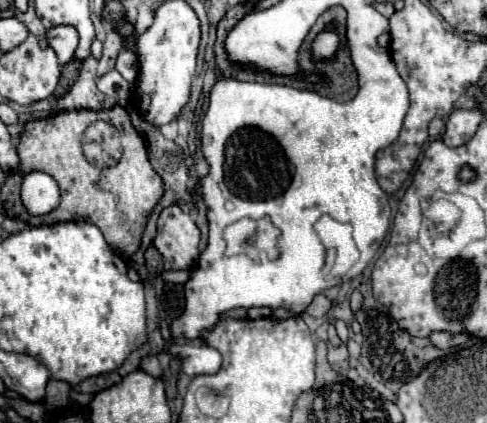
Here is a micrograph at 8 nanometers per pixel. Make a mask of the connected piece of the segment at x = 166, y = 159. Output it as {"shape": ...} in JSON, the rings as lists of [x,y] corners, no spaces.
{"shape":[[[127,107],[127,113],[129,113],[129,117],[131,117],[131,123],[133,123],[133,127],[137,129],[137,133],[141,135],[141,137],[145,137],[145,143],[147,143],[147,155],[149,155],[149,161],[151,161],[151,165],[153,165],[153,169],[159,173],[159,177],[163,179],[163,197],[159,199],[159,203],[155,205],[155,209],[153,209],[153,213],[151,213],[151,217],[149,217],[149,223],[147,223],[147,229],[145,229],[142,241],[141,241],[141,249],[133,255],[132,261],[139,265],[145,264],[145,249],[149,247],[149,243],[153,241],[153,237],[155,237],[155,221],[157,221],[157,217],[159,217],[159,213],[161,213],[161,209],[165,209],[165,207],[169,207],[171,203],[177,203],[179,207],[183,207],[185,211],[191,211],[193,207],[195,207],[195,203],[193,203],[193,199],[191,199],[191,193],[189,193],[189,187],[187,187],[187,165],[185,165],[185,155],[183,155],[183,151],[181,151],[181,147],[179,145],[175,145],[173,141],[169,141],[169,139],[165,139],[163,135],[161,135],[161,131],[159,129],[155,129],[151,123],[147,123],[133,107]]]}

